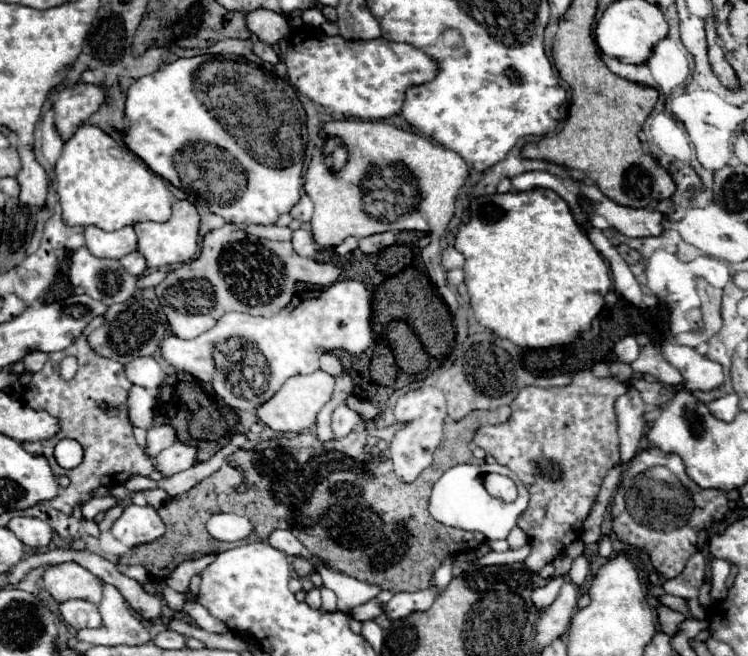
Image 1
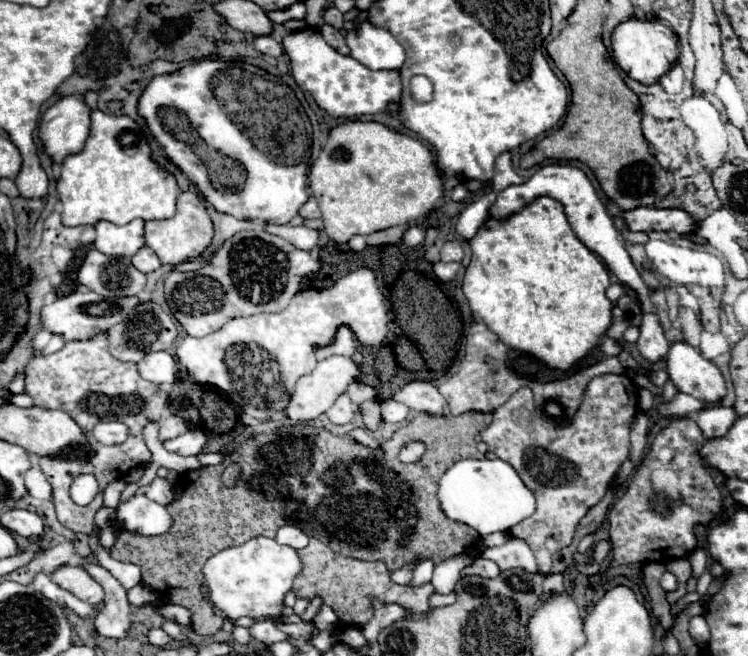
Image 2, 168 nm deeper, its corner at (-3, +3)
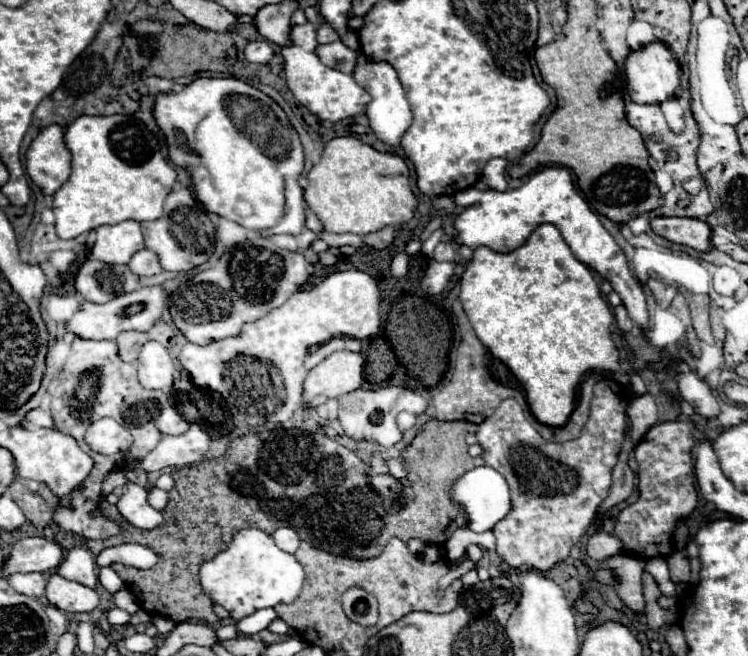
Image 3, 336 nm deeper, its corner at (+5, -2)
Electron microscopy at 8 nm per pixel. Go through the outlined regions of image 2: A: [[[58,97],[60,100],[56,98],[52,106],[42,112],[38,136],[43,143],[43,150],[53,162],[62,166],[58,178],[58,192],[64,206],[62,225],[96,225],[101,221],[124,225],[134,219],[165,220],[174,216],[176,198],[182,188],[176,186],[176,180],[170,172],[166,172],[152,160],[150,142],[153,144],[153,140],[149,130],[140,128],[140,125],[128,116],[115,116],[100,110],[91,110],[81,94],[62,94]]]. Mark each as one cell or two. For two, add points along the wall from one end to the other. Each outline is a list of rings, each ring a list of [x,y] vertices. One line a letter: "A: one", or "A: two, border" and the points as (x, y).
A: two, border (91, 110), (89, 132), (82, 144), (82, 148), (79, 151), (70, 153), (61, 163)

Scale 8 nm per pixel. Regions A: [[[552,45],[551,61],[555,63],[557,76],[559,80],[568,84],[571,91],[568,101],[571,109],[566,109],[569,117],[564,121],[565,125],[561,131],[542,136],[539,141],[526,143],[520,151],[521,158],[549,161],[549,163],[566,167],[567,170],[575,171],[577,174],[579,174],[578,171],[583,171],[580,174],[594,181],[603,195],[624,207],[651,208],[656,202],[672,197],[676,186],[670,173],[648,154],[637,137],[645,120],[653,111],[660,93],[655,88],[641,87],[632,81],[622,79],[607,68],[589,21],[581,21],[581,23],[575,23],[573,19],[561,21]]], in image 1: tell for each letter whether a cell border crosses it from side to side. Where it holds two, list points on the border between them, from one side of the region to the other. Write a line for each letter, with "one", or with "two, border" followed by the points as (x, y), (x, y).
A: one

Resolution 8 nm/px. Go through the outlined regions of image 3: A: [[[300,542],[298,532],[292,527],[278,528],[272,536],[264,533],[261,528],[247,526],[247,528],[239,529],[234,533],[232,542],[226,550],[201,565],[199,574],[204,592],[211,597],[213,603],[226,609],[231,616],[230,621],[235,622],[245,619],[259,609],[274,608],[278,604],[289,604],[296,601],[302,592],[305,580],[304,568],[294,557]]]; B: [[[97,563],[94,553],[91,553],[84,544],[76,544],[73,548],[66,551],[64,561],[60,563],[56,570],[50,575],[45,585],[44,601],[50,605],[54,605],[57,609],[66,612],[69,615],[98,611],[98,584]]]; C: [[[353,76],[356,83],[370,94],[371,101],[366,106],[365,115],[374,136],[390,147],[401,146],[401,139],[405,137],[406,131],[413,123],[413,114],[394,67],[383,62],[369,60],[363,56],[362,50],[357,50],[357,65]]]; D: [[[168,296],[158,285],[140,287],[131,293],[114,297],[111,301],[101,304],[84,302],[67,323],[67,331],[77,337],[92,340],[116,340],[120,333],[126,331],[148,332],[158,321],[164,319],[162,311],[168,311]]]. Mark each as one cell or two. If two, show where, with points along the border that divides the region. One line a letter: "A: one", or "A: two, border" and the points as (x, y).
A: two, border (272, 536), (273, 540), (283, 550), (293, 554)
B: two, border (52, 572), (68, 580), (75, 580), (85, 586), (97, 589)
C: one
D: one

